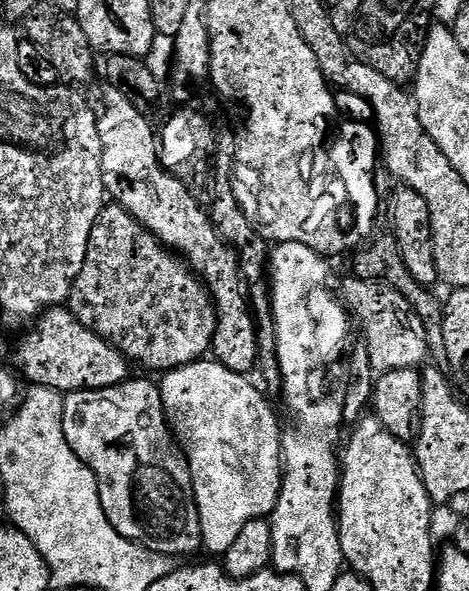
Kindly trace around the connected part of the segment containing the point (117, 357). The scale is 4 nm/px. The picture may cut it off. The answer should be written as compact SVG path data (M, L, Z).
M68 306L50 307L35 329L20 343L17 349L18 372L28 380L28 384L39 387L50 387L62 393L70 391L98 391L125 382L131 375L131 364L119 349L115 349L103 337L99 337L91 329L87 329L73 316Z

